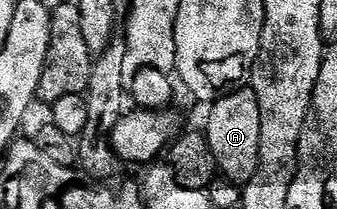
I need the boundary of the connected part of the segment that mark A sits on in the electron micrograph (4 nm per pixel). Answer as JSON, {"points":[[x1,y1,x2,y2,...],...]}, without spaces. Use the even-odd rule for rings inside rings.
{"points":[[235,89,214,100,210,107,205,134,216,159,218,174,230,183,245,185,253,173,257,173,261,153,261,105,257,105,257,93,249,89]]}

